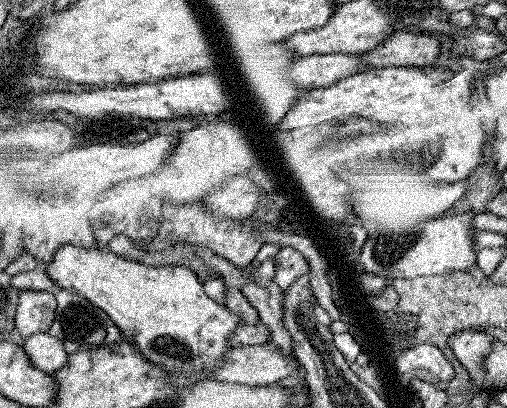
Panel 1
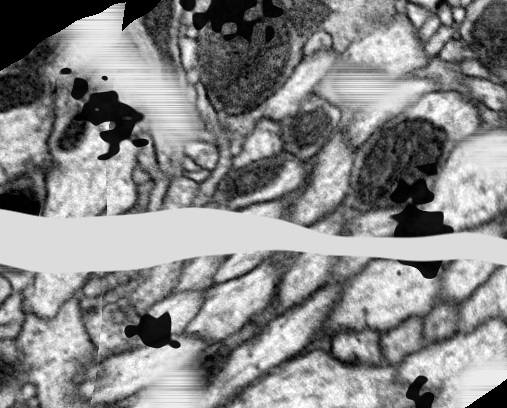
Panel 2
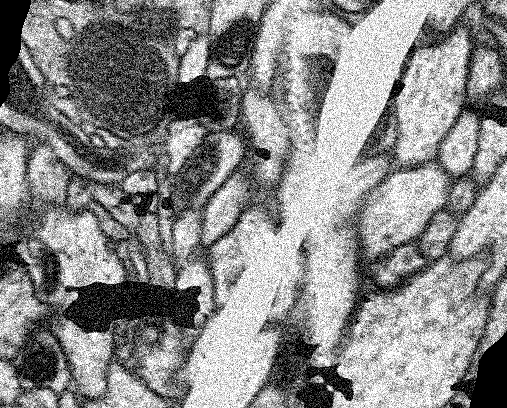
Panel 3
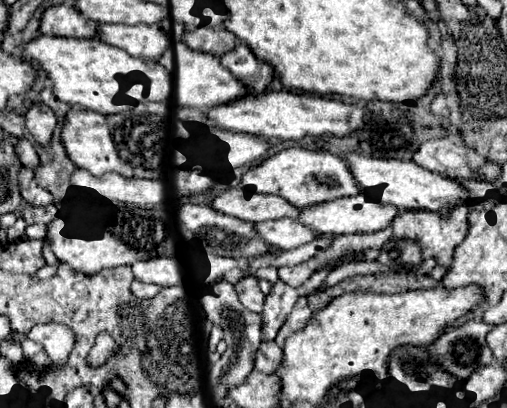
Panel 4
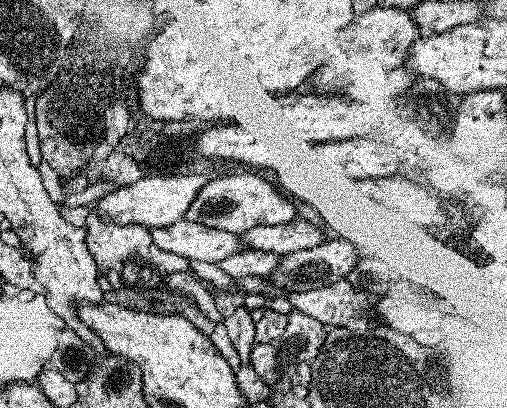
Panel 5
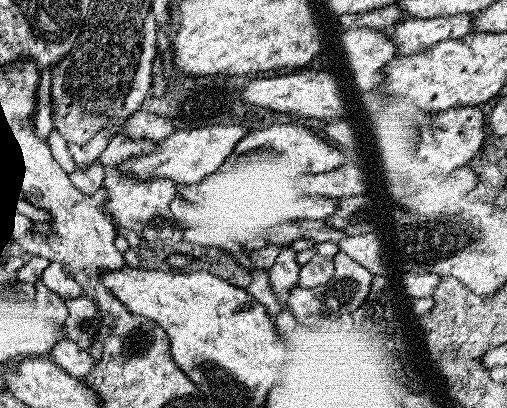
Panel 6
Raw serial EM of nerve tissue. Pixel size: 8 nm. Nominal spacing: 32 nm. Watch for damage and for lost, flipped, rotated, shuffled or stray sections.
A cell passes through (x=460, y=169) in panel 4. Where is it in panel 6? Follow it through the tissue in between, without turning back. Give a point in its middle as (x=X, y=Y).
(x=143, y=125)

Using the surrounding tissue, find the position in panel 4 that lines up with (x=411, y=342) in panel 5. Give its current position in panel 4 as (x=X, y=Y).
(x=159, y=296)

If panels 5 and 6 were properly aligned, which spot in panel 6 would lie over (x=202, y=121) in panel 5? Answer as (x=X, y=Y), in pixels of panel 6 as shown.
(x=235, y=75)

